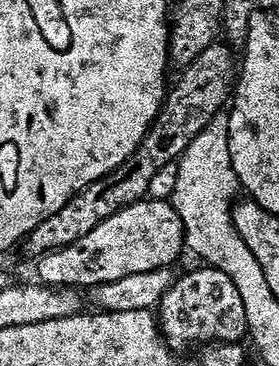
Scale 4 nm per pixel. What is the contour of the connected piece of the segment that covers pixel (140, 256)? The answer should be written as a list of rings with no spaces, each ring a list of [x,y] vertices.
[[[144,199],[135,201],[129,207],[121,207],[121,211],[109,215],[109,219],[101,219],[101,223],[97,223],[97,227],[89,231],[89,235],[81,235],[81,239],[57,251],[43,254],[34,262],[35,273],[42,284],[52,287],[90,287],[121,279],[124,275],[137,275],[137,271],[153,271],[174,266],[179,252],[184,252],[184,249],[183,224],[170,200]]]

